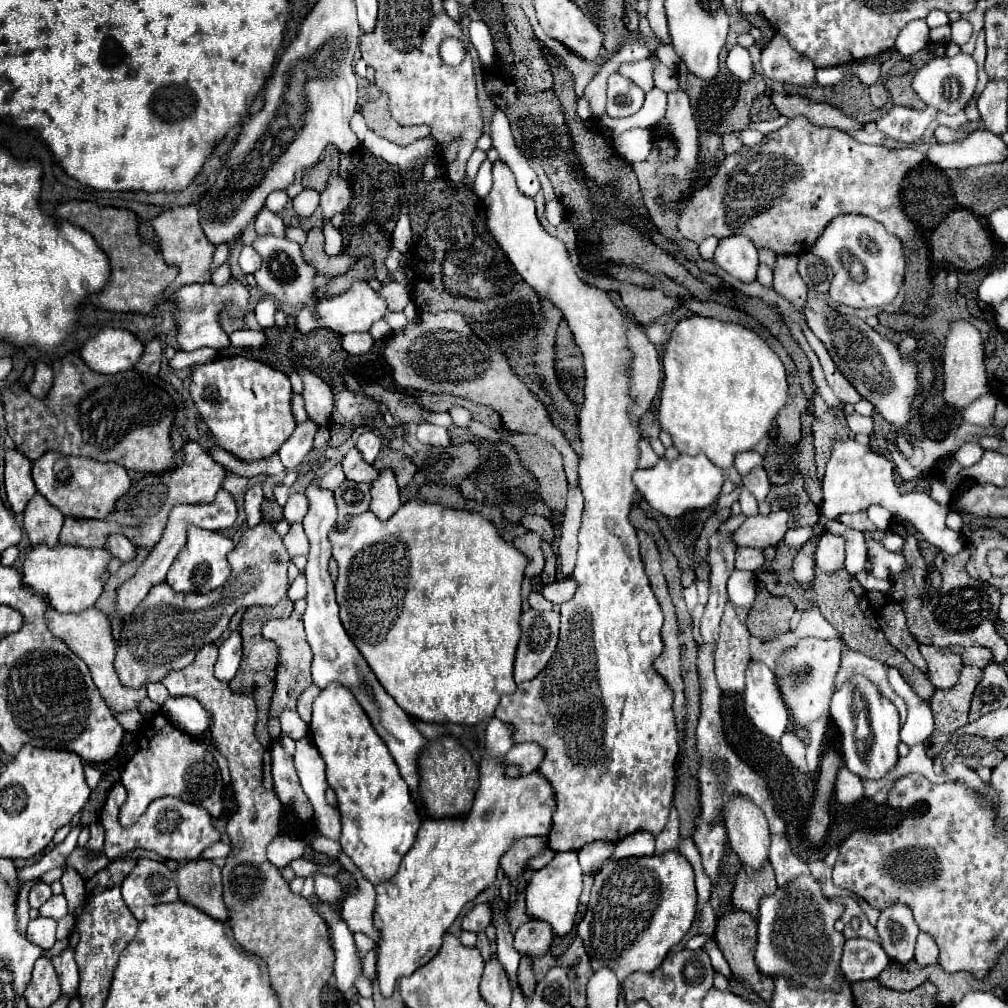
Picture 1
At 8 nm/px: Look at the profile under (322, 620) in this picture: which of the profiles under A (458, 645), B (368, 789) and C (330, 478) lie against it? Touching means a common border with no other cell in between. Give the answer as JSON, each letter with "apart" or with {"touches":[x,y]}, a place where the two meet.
{"A":{"touches":[364,657]},"B":{"touches":[382,741]},"C":{"touches":[323,487]}}

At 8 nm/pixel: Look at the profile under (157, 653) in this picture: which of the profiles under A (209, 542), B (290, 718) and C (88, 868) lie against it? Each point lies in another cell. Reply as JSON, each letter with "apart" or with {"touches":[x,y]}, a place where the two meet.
{"A":{"touches":[211,589]},"B":"apart","C":"apart"}

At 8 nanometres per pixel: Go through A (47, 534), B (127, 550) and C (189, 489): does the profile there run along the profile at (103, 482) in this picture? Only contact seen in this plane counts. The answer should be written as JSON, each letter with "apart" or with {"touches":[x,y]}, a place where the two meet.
{"A":{"touches":[52,504]},"B":"apart","C":{"touches":[107,513]}}

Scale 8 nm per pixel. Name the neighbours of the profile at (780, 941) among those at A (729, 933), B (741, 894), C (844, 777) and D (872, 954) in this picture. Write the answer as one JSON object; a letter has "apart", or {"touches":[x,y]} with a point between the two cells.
{"A":{"touches":[754,953]},"B":{"touches":[763,897]},"C":"apart","D":{"touches":[841,959]}}

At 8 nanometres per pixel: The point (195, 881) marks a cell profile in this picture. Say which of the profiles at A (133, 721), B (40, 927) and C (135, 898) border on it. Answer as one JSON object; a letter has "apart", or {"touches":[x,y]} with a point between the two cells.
{"A":"apart","B":"apart","C":{"touches":[177,885]}}

